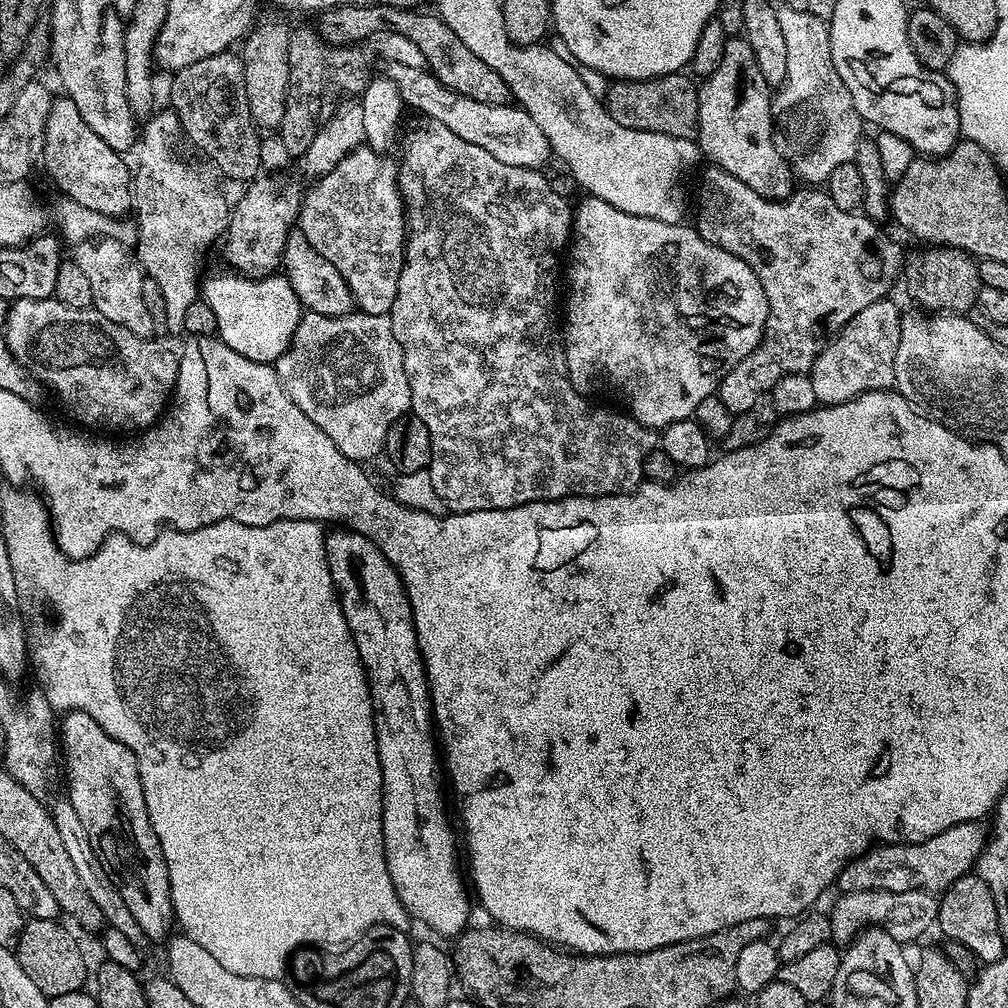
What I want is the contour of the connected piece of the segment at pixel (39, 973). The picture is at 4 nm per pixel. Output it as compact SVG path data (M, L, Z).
M59 919L33 920L24 925L20 940L16 943L15 953L22 970L49 998L58 994L70 994L85 987L86 960L73 934L60 925Z

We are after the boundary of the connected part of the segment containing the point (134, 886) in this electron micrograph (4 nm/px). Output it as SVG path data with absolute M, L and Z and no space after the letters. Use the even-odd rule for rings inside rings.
M70 712L63 717L58 740L62 745L64 772L68 775L66 799L74 806L86 834L90 834L90 846L98 854L102 870L118 886L118 894L122 894L130 914L134 914L149 941L163 941L174 928L170 874L158 834L154 834L154 826L150 826L146 814L135 754L118 738L110 738L85 712Z

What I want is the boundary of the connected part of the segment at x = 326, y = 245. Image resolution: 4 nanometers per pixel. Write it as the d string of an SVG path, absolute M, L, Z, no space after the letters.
M361 146L352 152L348 152L346 158L342 158L342 162L338 162L334 166L334 170L330 170L326 175L319 177L313 183L316 185L309 192L307 189L303 193L302 203L300 205L300 219L298 221L299 231L303 232L304 237L310 242L310 246L314 246L314 250L318 250L318 254L322 254L322 258L326 258L332 265L338 266L338 274L342 274L342 278L346 278L346 286L350 286L355 307L366 314L378 314L379 316L389 315L394 306L394 298L398 294L398 278L402 274L402 268L404 266L404 246L408 234L404 199L400 197L398 164L395 159L391 160L392 158L391 155L376 152L373 148L367 146Z

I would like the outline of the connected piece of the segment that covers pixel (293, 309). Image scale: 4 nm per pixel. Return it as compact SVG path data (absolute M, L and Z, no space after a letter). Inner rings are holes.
M239 274L212 276L203 281L202 298L218 318L218 338L230 350L238 350L246 358L259 364L272 364L290 346L294 330L302 315L298 294L290 286L288 277L273 274L249 278Z

